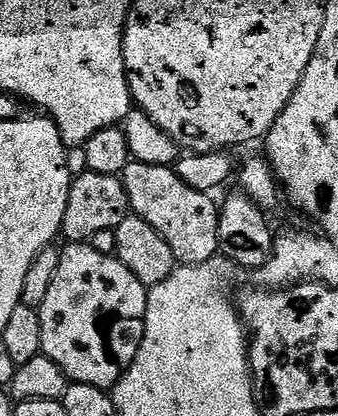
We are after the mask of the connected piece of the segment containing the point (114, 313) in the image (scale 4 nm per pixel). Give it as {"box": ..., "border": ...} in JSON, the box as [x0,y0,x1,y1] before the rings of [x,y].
{"box":[37,243,149,390],"border":[[[69,243],[61,249],[59,267],[47,299],[37,310],[43,323],[44,357],[70,382],[112,390],[131,367],[145,334],[149,289],[116,255],[100,253],[93,243]]]}

